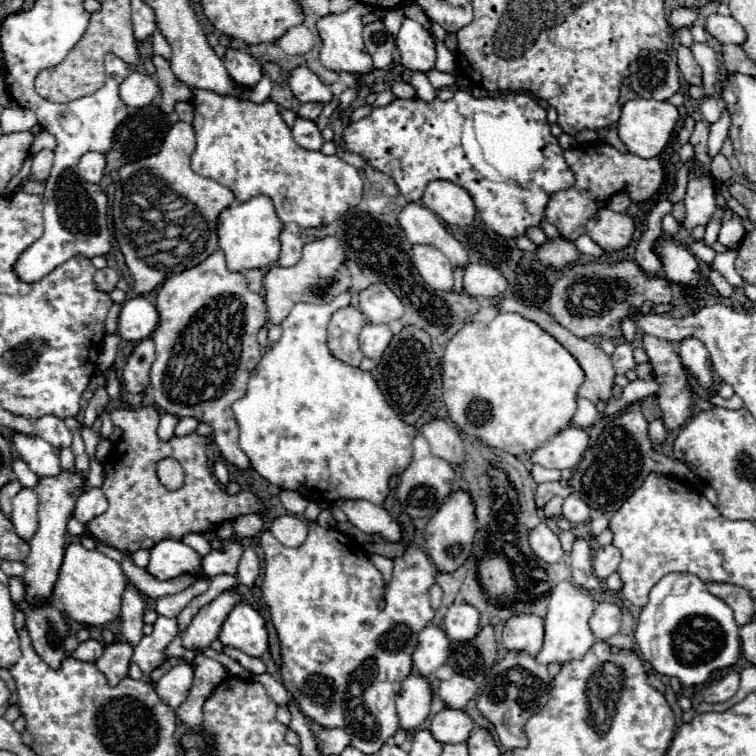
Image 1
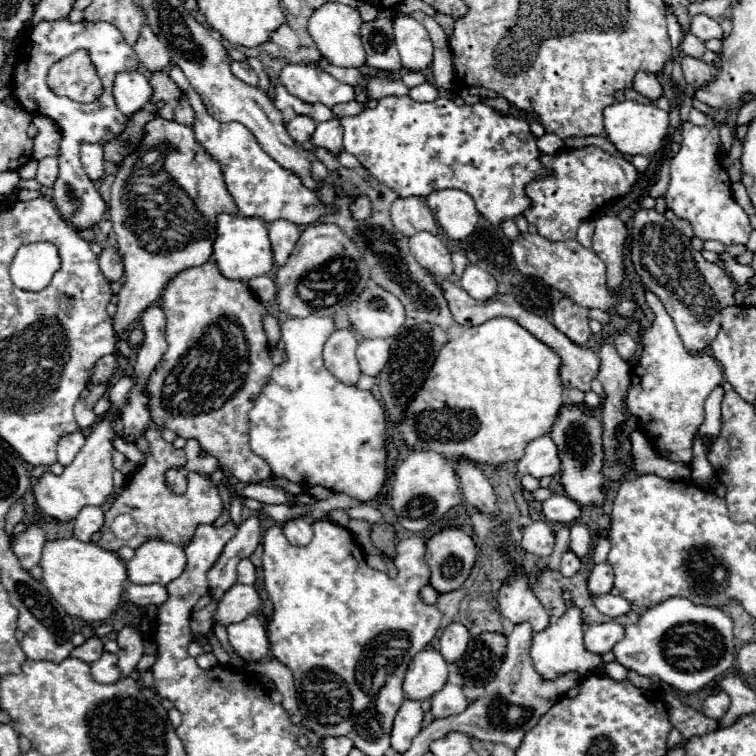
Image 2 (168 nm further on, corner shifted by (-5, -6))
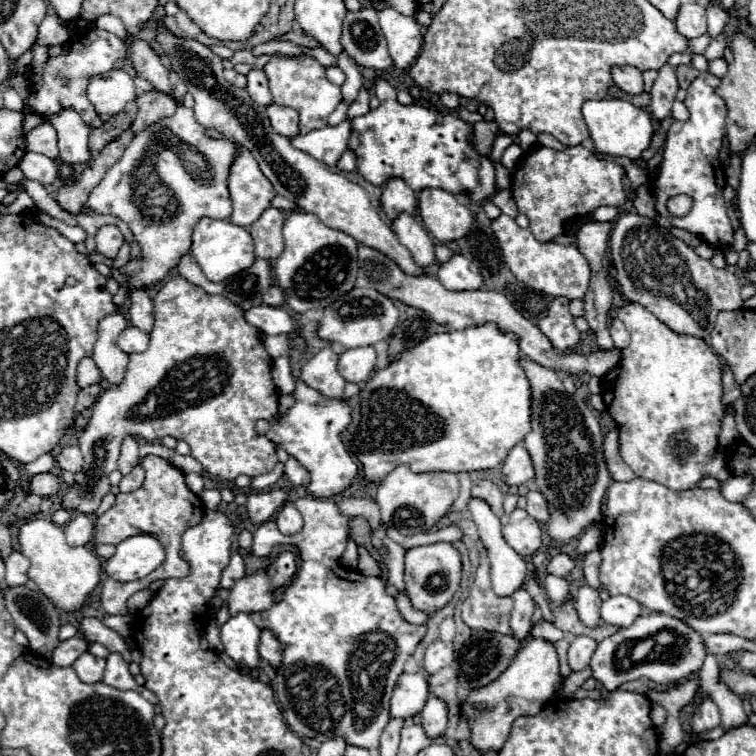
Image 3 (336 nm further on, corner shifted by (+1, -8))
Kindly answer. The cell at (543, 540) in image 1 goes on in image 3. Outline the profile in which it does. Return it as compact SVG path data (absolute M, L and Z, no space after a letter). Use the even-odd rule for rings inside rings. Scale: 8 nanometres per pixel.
M516 508L510 514L508 524L502 528L502 534L506 542L520 554L520 556L532 556L542 546L542 530L538 522L526 512Z

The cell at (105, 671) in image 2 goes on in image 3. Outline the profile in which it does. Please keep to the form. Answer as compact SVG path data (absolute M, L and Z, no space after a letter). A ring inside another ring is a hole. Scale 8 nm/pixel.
M86 652L86 654L82 654L82 656L72 664L72 668L76 670L76 674L78 674L78 678L80 678L82 682L92 684L92 682L100 682L100 680L102 680L104 668L106 668L106 660L104 660L104 658L98 658L98 656L90 654L90 652Z

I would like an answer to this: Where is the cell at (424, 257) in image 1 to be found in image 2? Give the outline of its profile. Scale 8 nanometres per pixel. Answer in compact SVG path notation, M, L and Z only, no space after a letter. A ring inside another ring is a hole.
M418 232L410 236L410 250L422 268L432 270L444 278L452 274L450 252L440 236L434 236L430 232Z

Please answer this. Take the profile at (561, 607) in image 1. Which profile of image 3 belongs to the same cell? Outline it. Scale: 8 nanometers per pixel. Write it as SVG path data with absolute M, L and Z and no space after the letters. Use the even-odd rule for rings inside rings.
M532 638L520 648L514 656L512 664L488 686L470 692L470 696L462 702L462 716L468 718L468 726L472 730L470 742L480 752L500 750L510 734L510 726L514 718L524 714L538 714L544 704L548 704L554 696L556 684L560 680L560 664L556 646L542 638Z

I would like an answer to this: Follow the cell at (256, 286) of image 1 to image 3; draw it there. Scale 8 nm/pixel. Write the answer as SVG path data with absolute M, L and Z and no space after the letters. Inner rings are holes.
M270 286L270 288L266 290L266 294L262 296L262 302L264 302L266 306L282 306L284 294L282 294L282 290L280 290L278 286Z

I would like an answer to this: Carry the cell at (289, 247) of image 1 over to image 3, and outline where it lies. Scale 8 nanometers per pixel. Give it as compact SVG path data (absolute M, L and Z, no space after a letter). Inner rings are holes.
M268 208L252 226L250 234L254 238L254 252L258 258L276 260L282 254L282 224L284 214L278 208Z

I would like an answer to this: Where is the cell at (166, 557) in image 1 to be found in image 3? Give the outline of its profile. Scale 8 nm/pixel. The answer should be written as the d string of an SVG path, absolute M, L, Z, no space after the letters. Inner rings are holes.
M138 534L116 546L116 554L104 562L104 570L118 582L130 582L158 570L164 560L166 552L156 538L150 534Z

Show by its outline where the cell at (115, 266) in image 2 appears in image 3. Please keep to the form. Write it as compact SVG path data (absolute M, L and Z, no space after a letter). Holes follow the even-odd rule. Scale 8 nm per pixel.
M102 226L96 232L96 252L104 258L114 260L122 244L124 244L124 236L116 226Z

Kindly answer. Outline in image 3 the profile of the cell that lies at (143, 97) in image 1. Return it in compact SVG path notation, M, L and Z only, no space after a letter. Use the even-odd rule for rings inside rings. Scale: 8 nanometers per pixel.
M110 70L102 76L94 76L88 84L88 98L102 118L110 118L136 98L134 80L124 70Z

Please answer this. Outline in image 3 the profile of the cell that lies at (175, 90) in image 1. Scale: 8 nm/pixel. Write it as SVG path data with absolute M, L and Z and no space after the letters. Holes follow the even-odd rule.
M158 90L142 92L136 98L136 104L138 104L138 114L136 114L136 118L134 118L132 126L130 126L130 130L134 134L146 130L154 122L158 122L162 118L168 118L168 116L172 116L176 112L174 98L170 94L164 94L164 92L158 92Z

